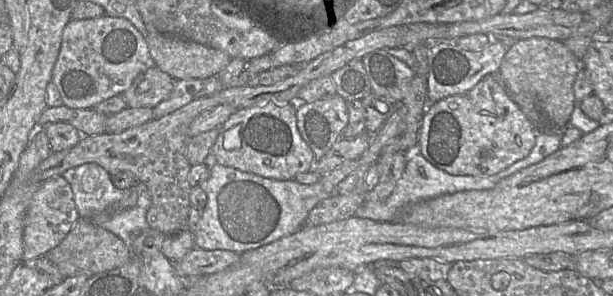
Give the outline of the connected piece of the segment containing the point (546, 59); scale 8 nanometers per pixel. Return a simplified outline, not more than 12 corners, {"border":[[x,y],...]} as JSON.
{"border":[[561,41],[511,45],[498,80],[530,95],[564,130],[583,134],[569,125],[579,60]]}

